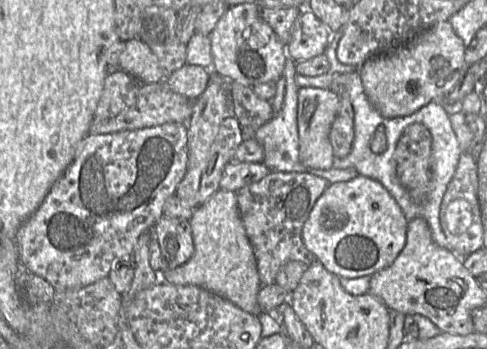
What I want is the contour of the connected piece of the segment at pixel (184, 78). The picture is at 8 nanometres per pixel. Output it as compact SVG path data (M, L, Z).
M186 63L164 81L172 91L189 99L197 99L205 91L209 78L207 68Z

